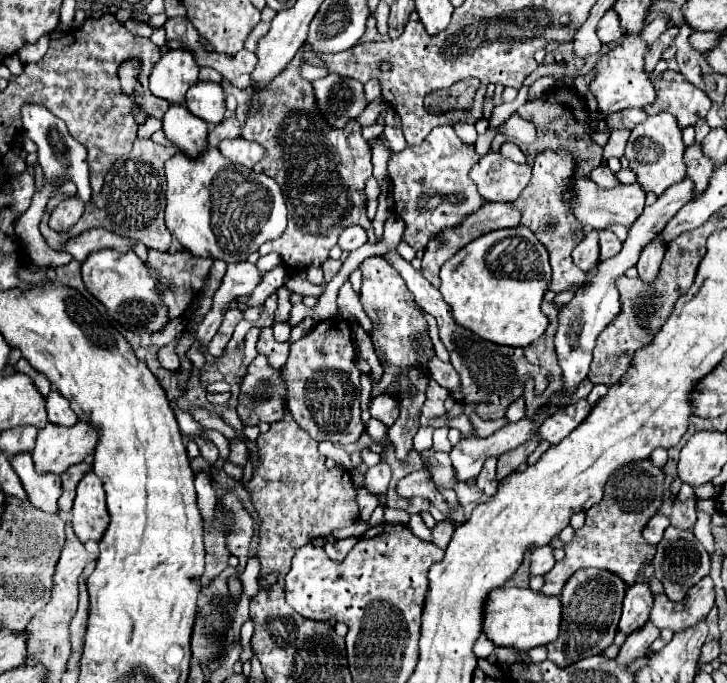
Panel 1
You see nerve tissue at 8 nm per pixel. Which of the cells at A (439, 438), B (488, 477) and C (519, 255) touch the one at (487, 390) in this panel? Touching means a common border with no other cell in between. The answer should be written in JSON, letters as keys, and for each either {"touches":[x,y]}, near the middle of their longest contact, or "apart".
{"A":"apart","B":"apart","C":{"touches":[470,329]}}

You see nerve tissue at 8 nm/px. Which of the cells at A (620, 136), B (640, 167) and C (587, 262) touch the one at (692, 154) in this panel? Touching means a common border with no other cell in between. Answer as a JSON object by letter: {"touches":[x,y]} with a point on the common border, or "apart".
{"A":"apart","B":{"touches":[684,161]},"C":"apart"}

